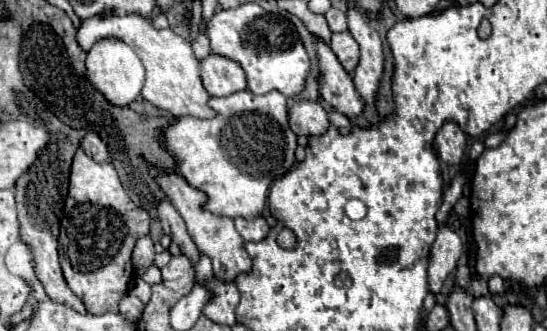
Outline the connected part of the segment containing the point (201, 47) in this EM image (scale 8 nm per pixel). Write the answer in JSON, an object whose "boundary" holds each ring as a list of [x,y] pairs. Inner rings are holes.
{"boundary":[[[201,22],[201,26],[199,26],[199,38],[197,38],[197,42],[193,44],[193,52],[195,52],[195,58],[197,58],[197,60],[203,60],[203,58],[207,58],[207,56],[211,54],[209,46],[207,46],[207,38],[203,38],[203,22]]]}

